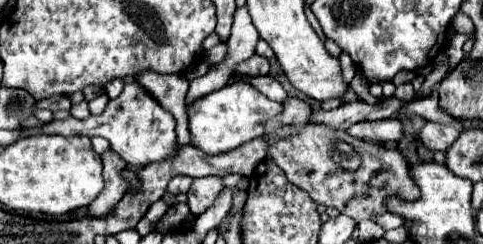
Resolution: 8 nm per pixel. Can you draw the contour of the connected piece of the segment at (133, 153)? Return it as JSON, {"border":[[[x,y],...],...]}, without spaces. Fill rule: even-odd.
{"border":[[[126,85],[126,89],[108,103],[102,115],[90,115],[80,121],[68,117],[64,121],[50,121],[44,129],[26,129],[22,135],[34,133],[56,133],[56,135],[86,135],[86,137],[104,137],[110,147],[132,167],[146,167],[150,163],[160,163],[178,153],[178,139],[174,131],[174,117],[166,113],[142,87]]]}

